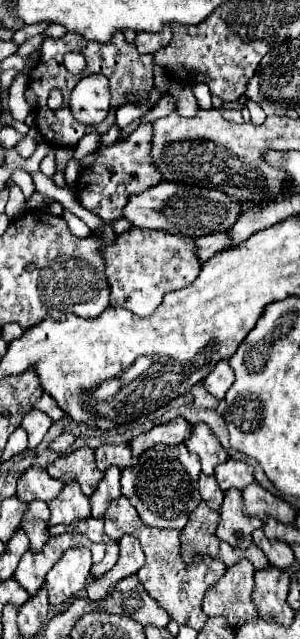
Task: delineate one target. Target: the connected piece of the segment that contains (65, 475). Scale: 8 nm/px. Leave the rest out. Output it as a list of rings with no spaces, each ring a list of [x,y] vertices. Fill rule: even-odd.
[[[83,446],[71,454],[59,456],[51,466],[47,466],[47,472],[61,482],[77,480],[81,484],[81,490],[87,496],[95,492],[97,482],[103,478],[103,472],[97,468],[95,454],[89,446]]]

